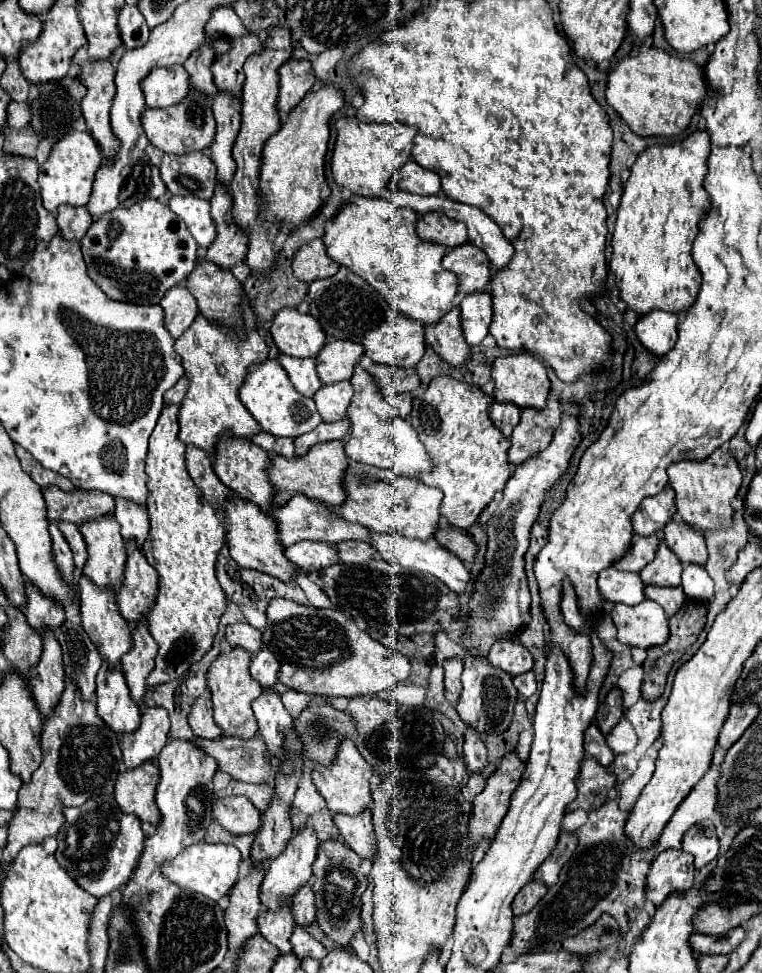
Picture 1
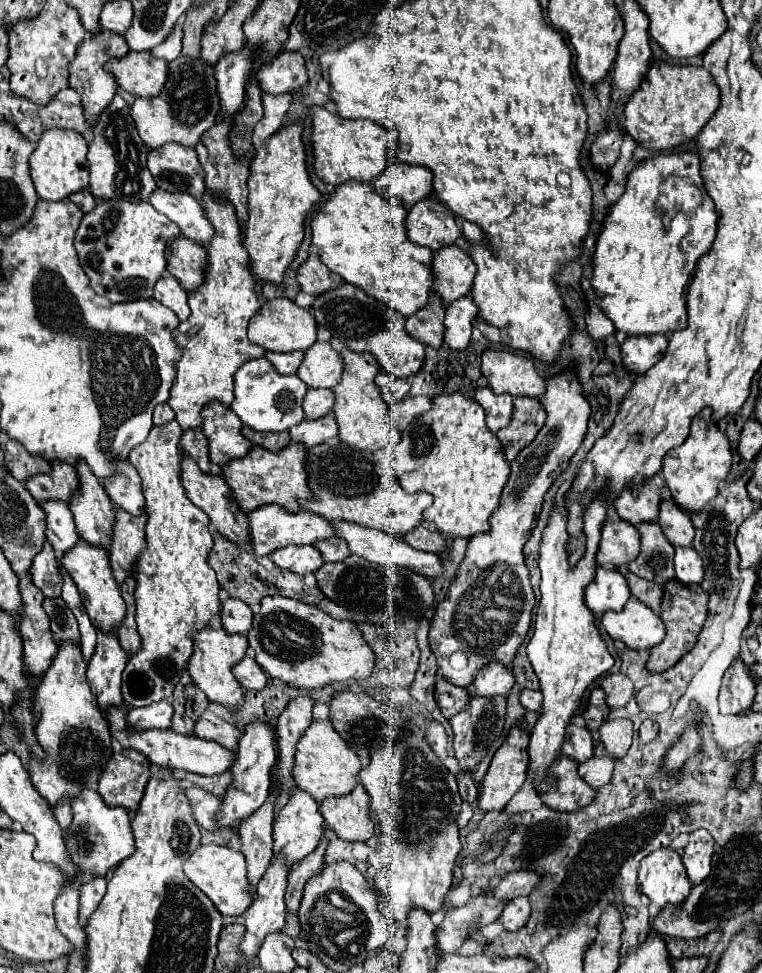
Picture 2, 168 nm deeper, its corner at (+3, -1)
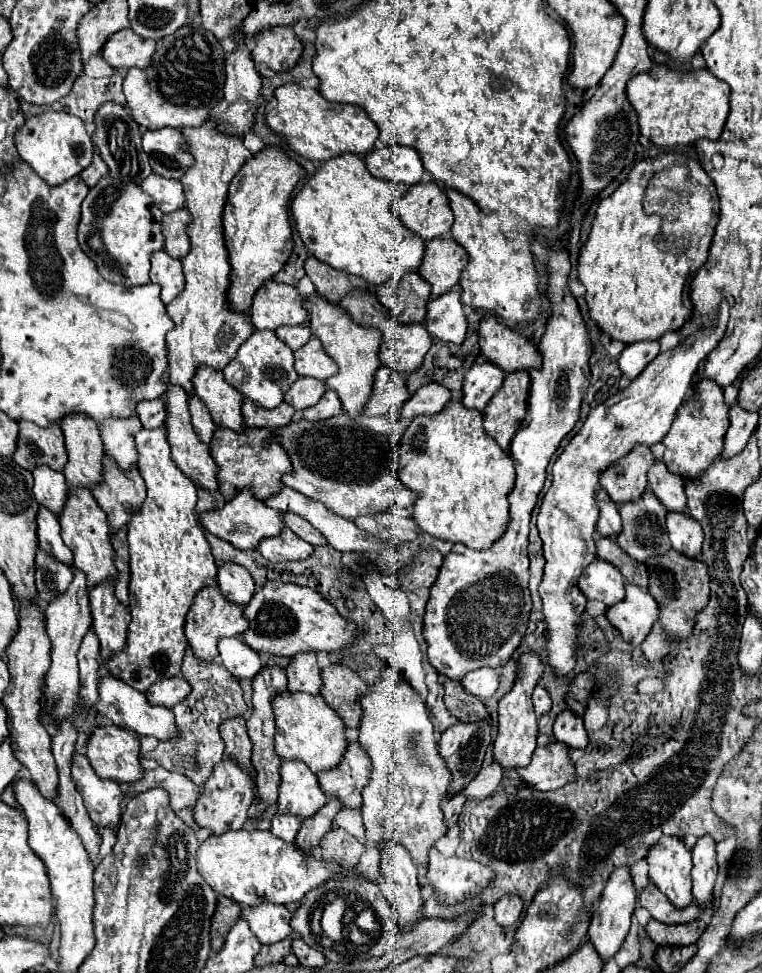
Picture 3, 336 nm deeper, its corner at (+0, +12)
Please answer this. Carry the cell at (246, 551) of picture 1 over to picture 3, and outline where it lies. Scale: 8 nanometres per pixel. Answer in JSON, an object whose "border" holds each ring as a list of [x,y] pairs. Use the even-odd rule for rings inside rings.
{"border":[[[169,386],[167,392],[165,392],[165,396],[167,396],[165,402],[167,402],[167,412],[169,412],[165,426],[167,426],[167,440],[169,440],[169,444],[171,444],[171,458],[173,458],[173,462],[175,462],[177,468],[179,468],[187,478],[191,478],[197,486],[201,486],[201,488],[205,488],[205,490],[209,490],[209,492],[219,492],[219,482],[217,482],[219,466],[217,466],[215,460],[211,458],[209,446],[205,446],[205,444],[197,438],[197,434],[193,432],[193,428],[191,428],[191,414],[189,414],[189,410],[187,410],[187,396],[185,396],[185,390],[181,390],[181,388],[177,388],[177,386],[175,386],[175,388]]]}

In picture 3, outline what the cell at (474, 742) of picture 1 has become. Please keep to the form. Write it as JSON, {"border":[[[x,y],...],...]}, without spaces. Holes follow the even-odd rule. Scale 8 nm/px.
{"border":[[[463,790],[455,792],[447,802],[443,802],[443,814],[445,814],[447,826],[453,826],[459,820],[459,814],[461,814],[465,802],[467,802],[467,798],[463,796]]]}

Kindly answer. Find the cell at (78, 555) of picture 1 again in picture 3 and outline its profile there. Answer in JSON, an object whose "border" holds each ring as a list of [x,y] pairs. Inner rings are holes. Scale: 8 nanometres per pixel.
{"border":[[[43,466],[33,470],[33,478],[35,478],[35,486],[33,486],[35,500],[47,510],[51,510],[55,516],[61,516],[61,510],[65,508],[69,496],[63,472],[55,472]]]}

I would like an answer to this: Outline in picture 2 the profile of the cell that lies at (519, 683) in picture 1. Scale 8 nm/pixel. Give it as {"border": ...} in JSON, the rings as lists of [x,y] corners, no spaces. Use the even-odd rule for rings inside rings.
{"border":[[[524,689],[522,695],[520,695],[520,701],[522,701],[522,705],[524,705],[526,711],[536,711],[536,713],[540,713],[540,709],[542,709],[542,693],[540,693],[540,691]]]}

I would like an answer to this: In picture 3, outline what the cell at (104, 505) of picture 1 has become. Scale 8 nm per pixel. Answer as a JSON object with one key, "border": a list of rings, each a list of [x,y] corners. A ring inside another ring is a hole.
{"border":[[[19,422],[19,440],[13,460],[25,470],[49,466],[51,470],[61,472],[67,464],[61,428],[59,426],[39,428],[33,426],[33,422]]]}

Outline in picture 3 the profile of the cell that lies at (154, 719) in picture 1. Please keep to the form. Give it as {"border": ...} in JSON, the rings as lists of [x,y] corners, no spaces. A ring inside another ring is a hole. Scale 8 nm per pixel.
{"border":[[[175,676],[175,678],[165,678],[165,682],[157,682],[145,692],[145,696],[149,704],[161,704],[161,706],[173,708],[179,702],[183,702],[189,696],[189,692],[191,692],[191,686],[185,682],[185,678]]]}

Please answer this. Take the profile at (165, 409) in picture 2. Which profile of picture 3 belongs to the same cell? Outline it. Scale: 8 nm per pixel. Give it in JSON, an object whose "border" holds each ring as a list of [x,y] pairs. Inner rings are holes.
{"border":[[[145,400],[139,404],[137,408],[139,420],[145,428],[157,428],[161,424],[165,424],[167,418],[167,410],[165,410],[165,400]]]}

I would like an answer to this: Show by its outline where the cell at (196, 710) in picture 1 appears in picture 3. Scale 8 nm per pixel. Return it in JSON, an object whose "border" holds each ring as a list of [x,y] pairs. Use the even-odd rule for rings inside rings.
{"border":[[[229,718],[221,724],[221,738],[225,742],[225,754],[229,754],[233,760],[237,760],[251,776],[253,766],[251,766],[251,740],[247,736],[247,724],[245,718]]]}

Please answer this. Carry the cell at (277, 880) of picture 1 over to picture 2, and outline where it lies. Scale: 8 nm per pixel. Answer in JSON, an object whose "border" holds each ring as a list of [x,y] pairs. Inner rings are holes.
{"border":[[[296,789],[290,793],[288,803],[278,811],[274,821],[274,851],[286,855],[286,865],[290,867],[296,861],[302,861],[314,847],[320,843],[324,831],[322,813],[318,813],[318,803],[306,795],[306,791]]]}

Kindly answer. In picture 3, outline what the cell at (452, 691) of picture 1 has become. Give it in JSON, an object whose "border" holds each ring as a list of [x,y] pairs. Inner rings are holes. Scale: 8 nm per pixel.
{"border":[[[447,678],[443,682],[443,688],[445,688],[445,706],[455,718],[473,720],[473,718],[487,716],[487,710],[483,706],[483,702],[479,698],[473,698],[473,694],[469,694],[461,686],[459,680]]]}

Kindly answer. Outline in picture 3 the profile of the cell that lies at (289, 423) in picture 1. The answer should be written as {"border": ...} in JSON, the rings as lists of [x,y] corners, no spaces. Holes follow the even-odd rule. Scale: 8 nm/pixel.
{"border":[[[255,330],[253,336],[239,348],[235,360],[225,366],[223,376],[237,392],[241,392],[245,398],[265,410],[277,408],[283,402],[291,384],[299,378],[293,368],[293,352],[285,348],[285,344],[277,340],[271,330]]]}

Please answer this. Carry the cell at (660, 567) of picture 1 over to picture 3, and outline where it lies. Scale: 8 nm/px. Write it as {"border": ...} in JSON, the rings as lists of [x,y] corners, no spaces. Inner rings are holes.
{"border":[[[647,492],[641,496],[641,500],[637,502],[629,502],[623,504],[619,508],[621,516],[623,516],[623,530],[617,536],[617,544],[635,560],[639,562],[647,562],[653,556],[665,554],[671,550],[671,542],[669,542],[669,534],[667,534],[667,526],[665,526],[665,518],[667,518],[667,510],[665,506],[661,506],[661,502],[655,498],[653,492]]]}

